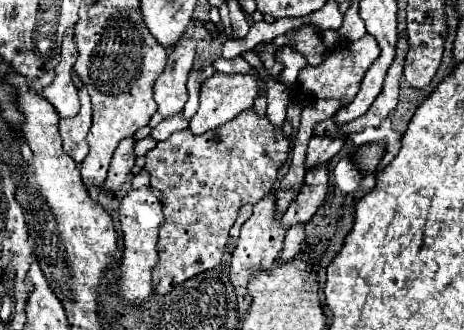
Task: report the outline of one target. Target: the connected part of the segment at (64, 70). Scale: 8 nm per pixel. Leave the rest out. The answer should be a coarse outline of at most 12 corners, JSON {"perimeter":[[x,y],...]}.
{"perimeter":[[72,31],[62,43],[62,57],[52,85],[42,97],[60,117],[80,109],[78,89],[70,77],[76,47]]}

